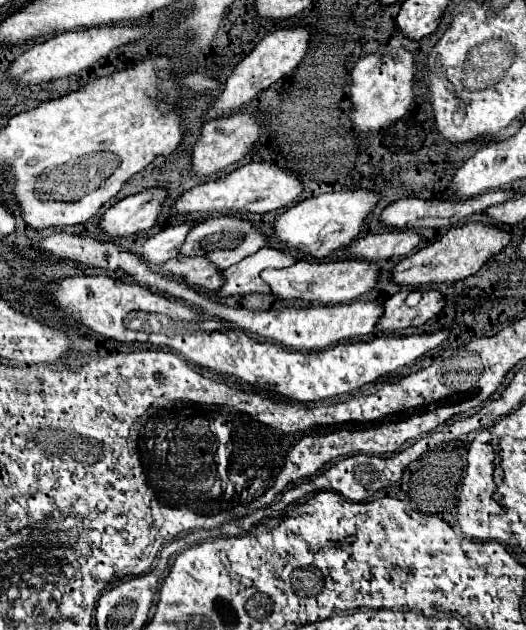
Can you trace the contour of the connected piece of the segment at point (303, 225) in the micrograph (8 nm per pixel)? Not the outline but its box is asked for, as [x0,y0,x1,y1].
[275,188,379,260]

